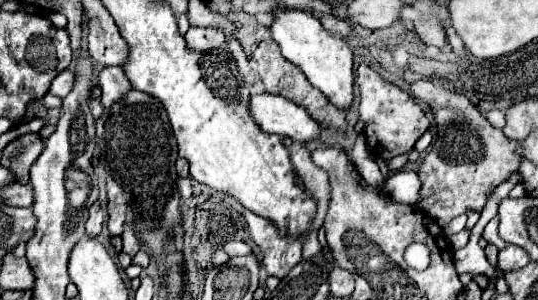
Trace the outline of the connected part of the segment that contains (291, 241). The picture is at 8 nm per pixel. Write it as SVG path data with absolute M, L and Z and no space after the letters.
M239 208L239 214L245 218L249 226L251 240L261 248L263 252L263 266L267 274L285 278L287 272L301 262L301 240L295 236L281 236L279 228L267 220L261 218L245 208Z

